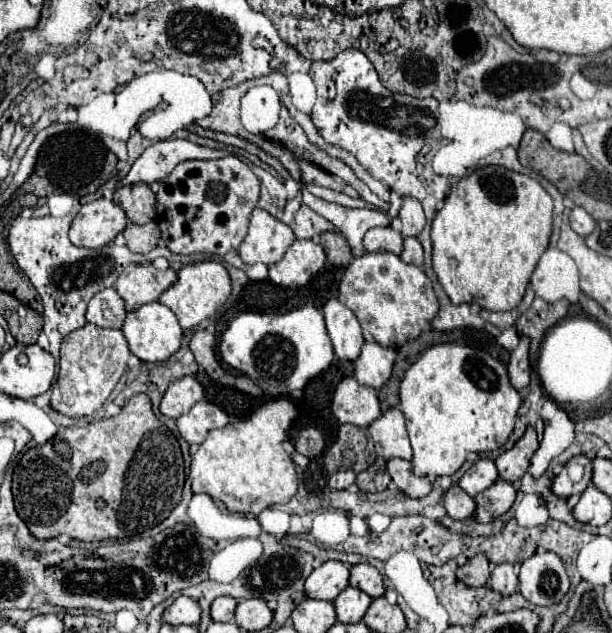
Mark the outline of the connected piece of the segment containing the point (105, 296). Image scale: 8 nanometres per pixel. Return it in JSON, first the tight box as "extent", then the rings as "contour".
{"extent":[87,289,125,329],"contour":[[[103,289],[99,291],[87,305],[87,323],[93,323],[97,327],[109,327],[109,329],[121,329],[125,321],[125,307],[123,299],[115,293],[115,289]]]}

